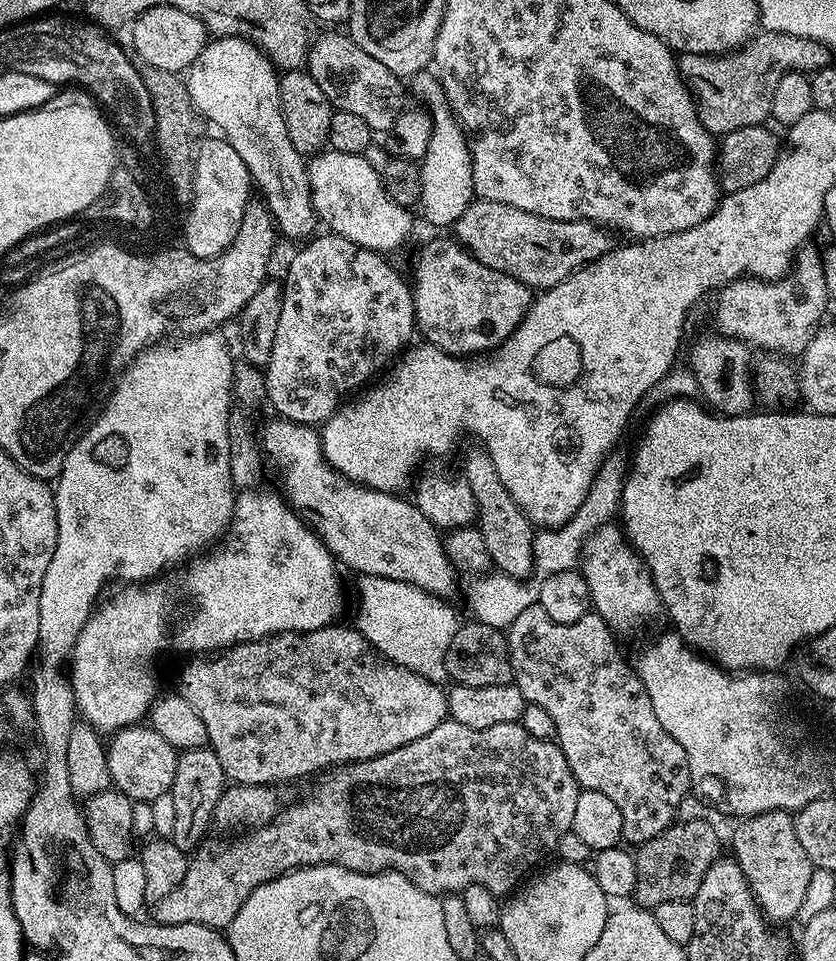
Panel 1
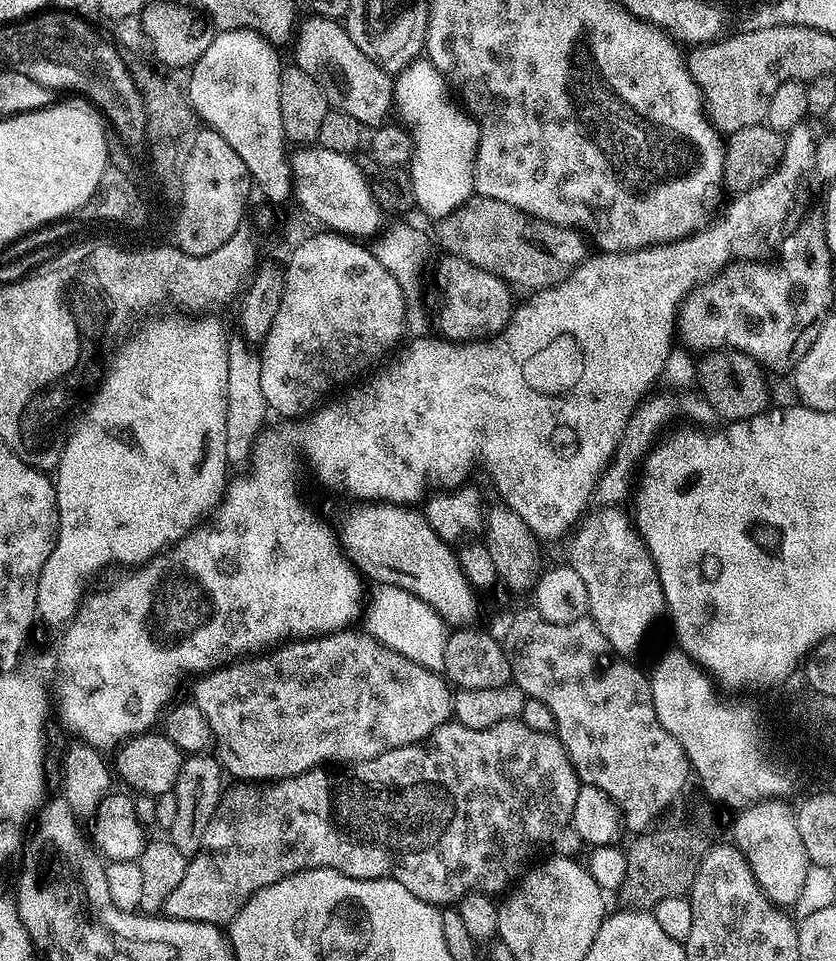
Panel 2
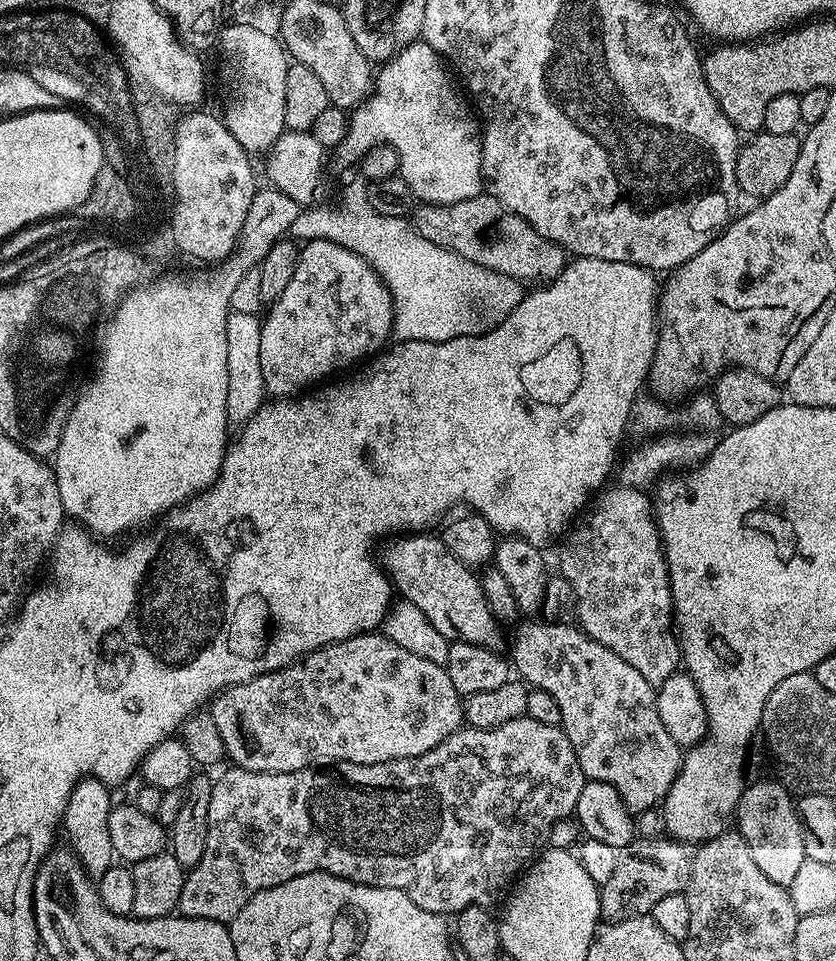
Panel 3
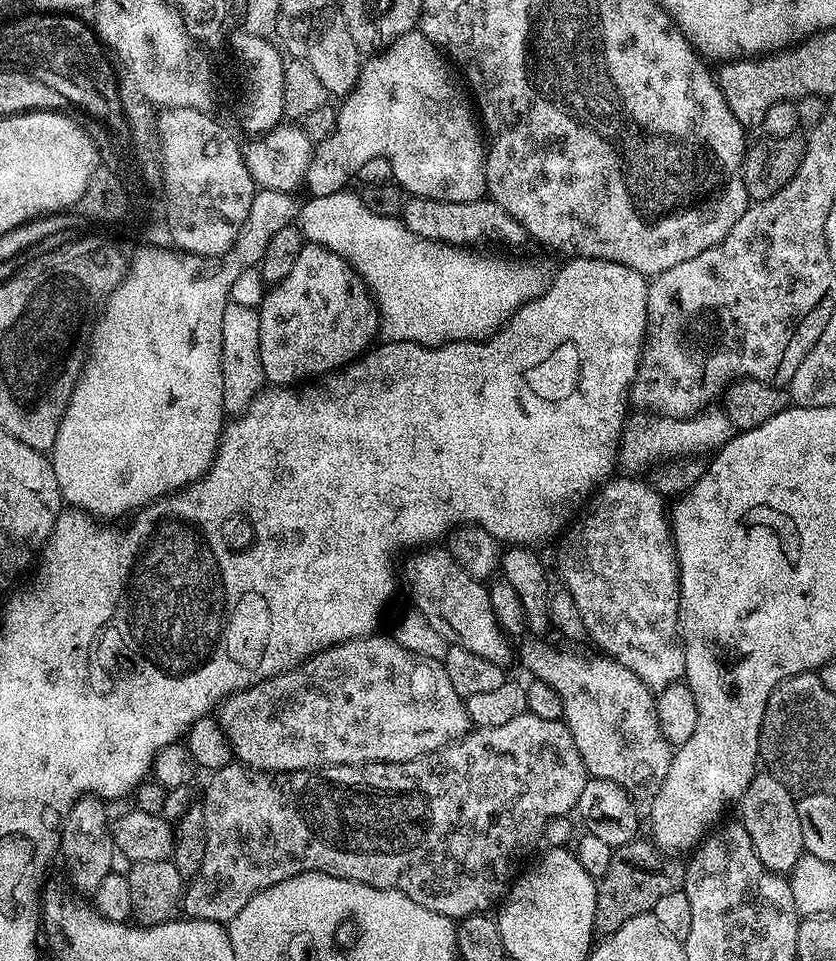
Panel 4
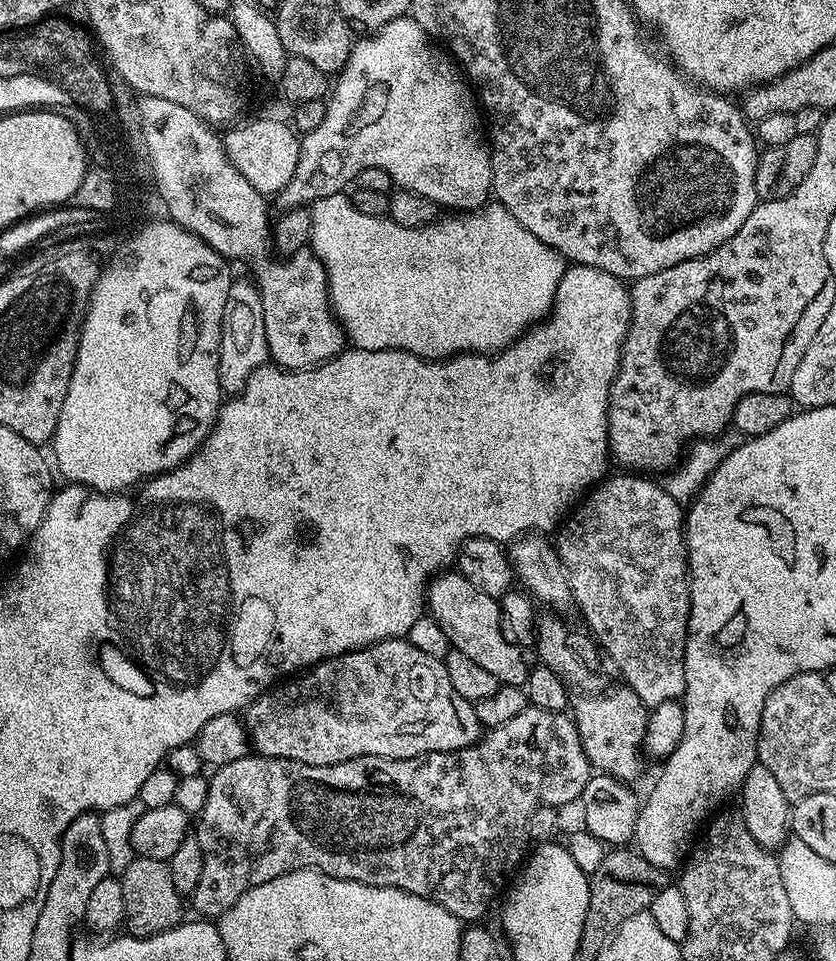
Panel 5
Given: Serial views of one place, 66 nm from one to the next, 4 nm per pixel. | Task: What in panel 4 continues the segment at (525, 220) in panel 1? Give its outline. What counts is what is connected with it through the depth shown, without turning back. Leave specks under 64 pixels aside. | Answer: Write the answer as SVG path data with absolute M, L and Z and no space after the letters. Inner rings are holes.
M411 195L403 203L400 219L411 233L427 240L442 241L447 244L468 246L490 237L510 242L518 242L524 238L524 231L517 220L490 198L476 200L474 203L458 203Z

